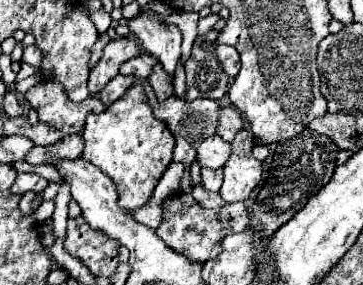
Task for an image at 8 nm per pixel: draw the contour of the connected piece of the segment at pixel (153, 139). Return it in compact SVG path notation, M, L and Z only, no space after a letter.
M141 84L131 86L105 112L89 112L85 118L83 140L85 150L81 158L93 162L103 174L109 174L117 186L118 205L125 212L137 210L151 198L161 174L173 160L175 140L169 128L153 116Z

